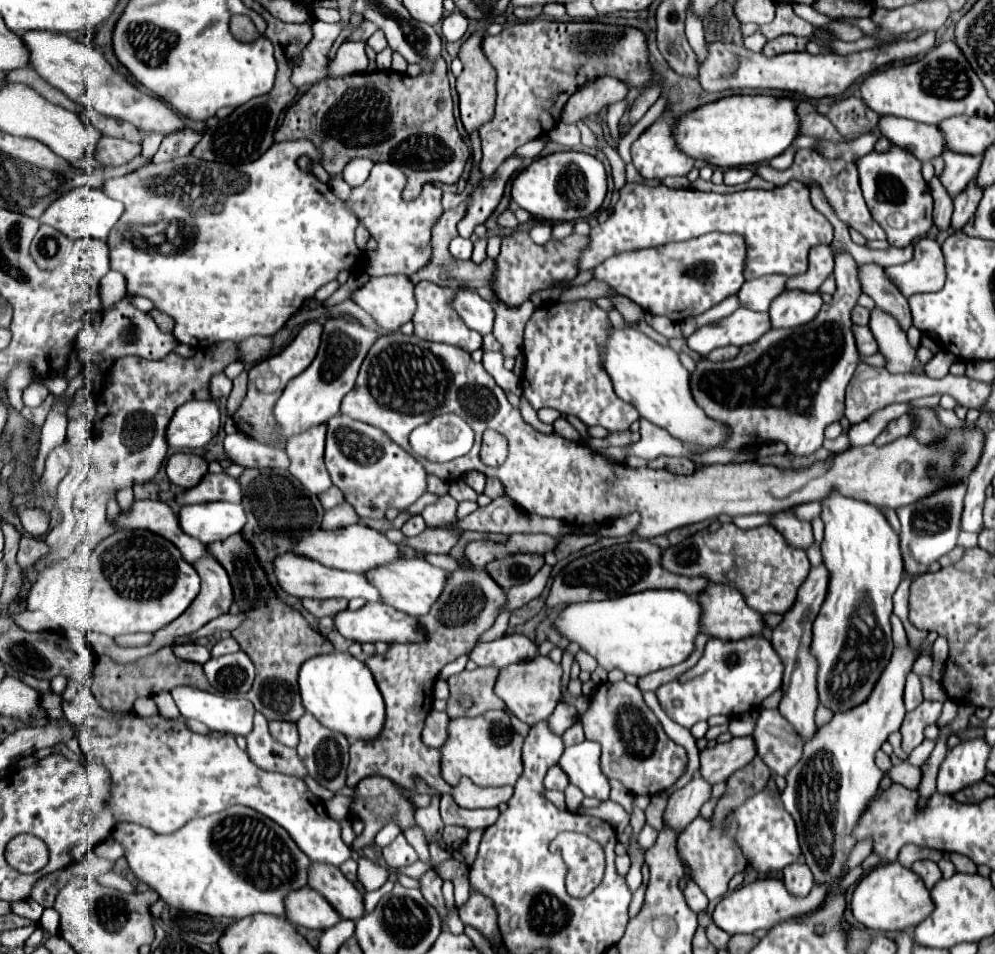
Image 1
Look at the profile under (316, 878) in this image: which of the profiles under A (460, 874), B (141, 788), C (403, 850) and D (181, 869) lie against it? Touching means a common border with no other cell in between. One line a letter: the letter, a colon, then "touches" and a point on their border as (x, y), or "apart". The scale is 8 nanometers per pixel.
A: apart
B: touches (326, 863)
C: apart
D: touches (308, 874)

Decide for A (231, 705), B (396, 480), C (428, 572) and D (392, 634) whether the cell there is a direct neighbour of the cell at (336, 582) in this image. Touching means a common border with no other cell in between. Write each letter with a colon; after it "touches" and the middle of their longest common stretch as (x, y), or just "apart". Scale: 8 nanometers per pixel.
A: apart
B: apart
C: touches (374, 586)
D: touches (373, 602)

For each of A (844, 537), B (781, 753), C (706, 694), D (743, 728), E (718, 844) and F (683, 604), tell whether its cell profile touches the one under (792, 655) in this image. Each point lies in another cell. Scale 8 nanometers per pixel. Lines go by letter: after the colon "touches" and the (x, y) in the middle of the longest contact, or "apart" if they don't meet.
A: touches (811, 633)
B: touches (791, 725)
C: touches (780, 659)
D: apart
E: apart
F: apart

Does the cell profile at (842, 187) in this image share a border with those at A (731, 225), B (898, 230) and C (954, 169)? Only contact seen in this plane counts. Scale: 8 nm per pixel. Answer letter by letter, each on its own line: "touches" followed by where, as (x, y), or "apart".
A: touches (794, 180)
B: touches (866, 203)
C: apart

